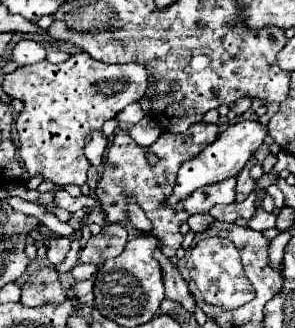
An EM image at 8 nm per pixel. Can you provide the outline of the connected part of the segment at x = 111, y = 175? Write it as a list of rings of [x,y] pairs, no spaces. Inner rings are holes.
[[[194,123],[194,127],[190,127],[186,133],[162,133],[158,137],[156,143],[150,145],[150,153],[154,153],[158,157],[156,165],[148,165],[148,147],[140,147],[136,145],[136,141],[130,137],[128,131],[116,131],[108,155],[106,155],[106,163],[104,163],[104,171],[102,171],[102,179],[96,187],[96,197],[102,203],[102,209],[106,213],[106,219],[110,223],[122,223],[126,221],[126,195],[130,193],[138,205],[144,209],[146,217],[152,221],[154,229],[152,233],[162,239],[162,251],[168,257],[176,255],[176,249],[182,245],[182,233],[180,233],[180,225],[186,223],[186,219],[194,213],[208,213],[216,203],[234,203],[234,185],[236,179],[224,179],[220,183],[214,183],[210,187],[202,187],[198,191],[194,191],[194,195],[190,195],[188,199],[182,199],[176,207],[162,207],[162,201],[168,199],[168,195],[172,193],[178,169],[184,161],[192,159],[194,155],[198,155],[198,151],[202,151],[202,147],[208,147],[210,143],[214,143],[214,139],[218,137],[218,125],[208,125],[208,123]]]

